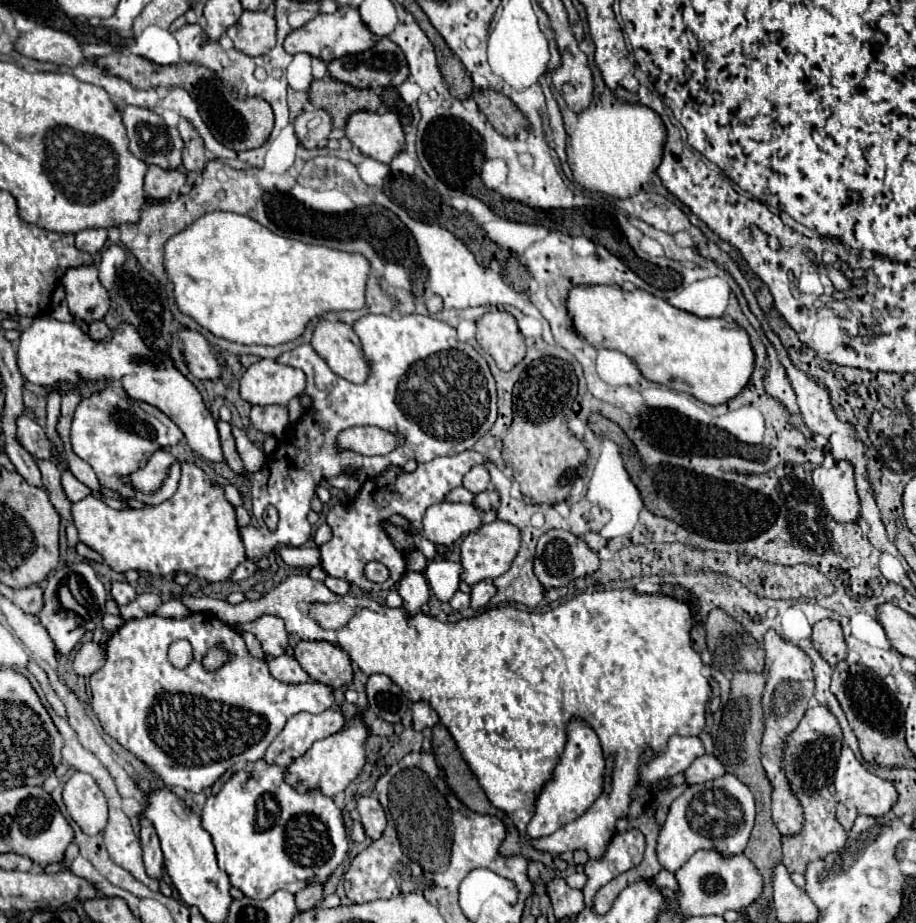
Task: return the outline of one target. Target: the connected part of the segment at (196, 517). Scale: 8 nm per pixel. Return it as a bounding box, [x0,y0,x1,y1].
[72,462,246,582]

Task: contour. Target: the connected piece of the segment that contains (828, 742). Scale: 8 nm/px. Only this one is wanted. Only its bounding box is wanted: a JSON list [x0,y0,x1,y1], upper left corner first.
[782,706,848,874]

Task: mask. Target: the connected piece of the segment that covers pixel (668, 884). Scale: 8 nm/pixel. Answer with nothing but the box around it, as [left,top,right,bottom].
[652,870,678,892]

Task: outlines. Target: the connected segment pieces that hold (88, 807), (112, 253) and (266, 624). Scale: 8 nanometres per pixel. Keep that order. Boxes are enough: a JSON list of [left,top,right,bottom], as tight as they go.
[[64,772,108,834],[100,246,124,290],[240,616,288,656]]

